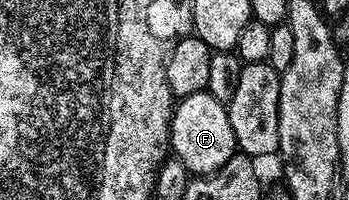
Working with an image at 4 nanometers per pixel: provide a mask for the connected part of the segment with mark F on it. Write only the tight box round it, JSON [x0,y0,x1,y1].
[170,90,236,177]

